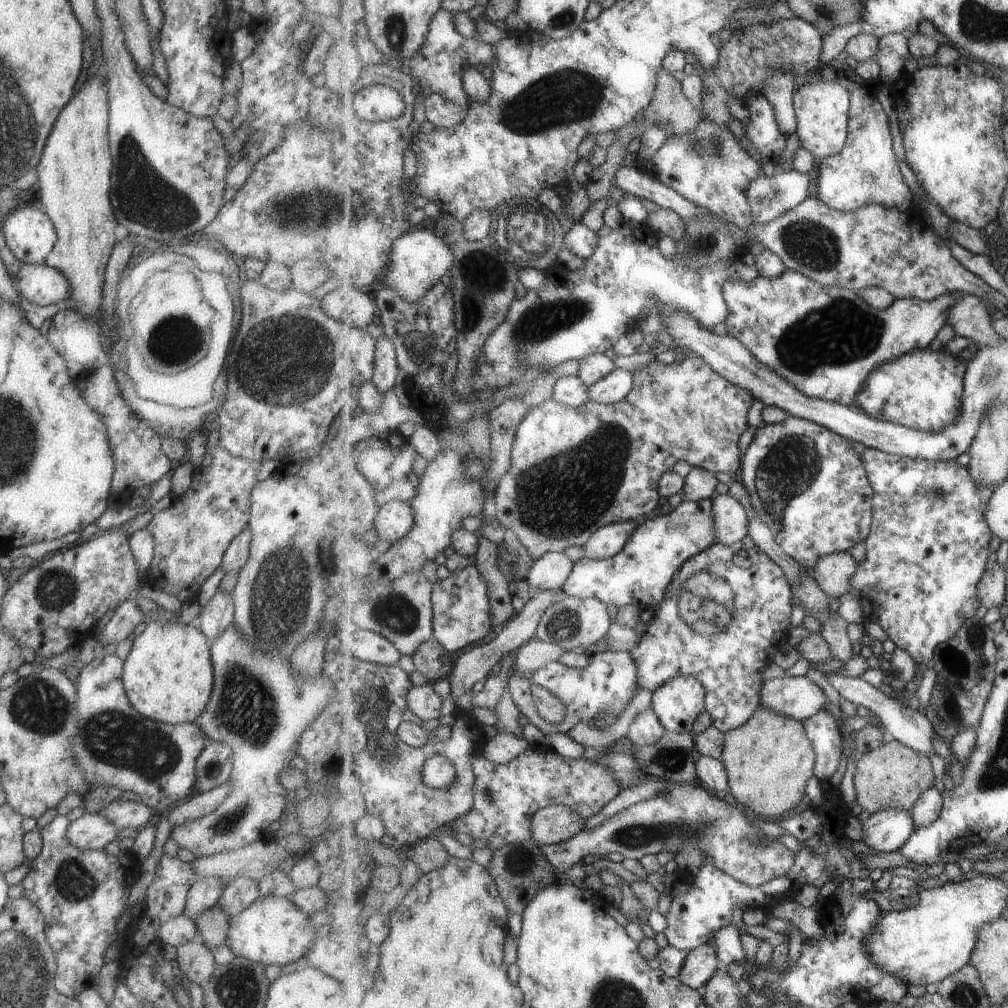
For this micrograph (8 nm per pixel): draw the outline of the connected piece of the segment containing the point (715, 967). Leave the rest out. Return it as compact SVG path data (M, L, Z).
M710 942L705 943L687 951L687 958L678 979L691 988L702 990L721 967L715 946Z

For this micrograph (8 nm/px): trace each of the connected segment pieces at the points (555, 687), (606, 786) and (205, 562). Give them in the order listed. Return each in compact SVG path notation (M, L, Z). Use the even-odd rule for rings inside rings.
M607 650L592 655L592 664L585 668L572 667L555 660L536 670L533 675L510 673L507 682L513 701L522 714L545 736L549 736L551 733L567 733L579 721L595 726L594 718L601 711L613 711L619 719L622 710L639 692L637 677L637 664L632 660L630 652ZM536 684L549 690L561 701L565 710L562 721L549 723L539 716L533 700L533 685Z
M531 745L521 756L507 764L497 764L491 762L488 758L477 756L474 760L474 773L476 774L473 789L474 805L469 813L451 821L449 826L455 832L463 832L463 834L468 834L473 839L483 838L483 840L489 840L491 836L499 834L501 837L506 838L506 842L511 844L523 844L533 838L534 816L542 808L555 804L567 805L585 818L589 818L589 816L601 812L603 806L609 804L622 789L614 774L611 774L609 767L599 761L567 758L553 752L553 748L549 746Z
M213 433L205 447L205 453L213 457L211 464L195 469L189 488L178 497L172 496L171 504L155 513L144 526L154 542L152 559L144 582L154 589L175 596L181 603L194 602L201 584L220 566L225 549L247 525L250 515L248 496L251 488L259 481L265 480L278 465L278 462L273 459L250 461L243 457L231 456L218 445L219 442L217 433Z

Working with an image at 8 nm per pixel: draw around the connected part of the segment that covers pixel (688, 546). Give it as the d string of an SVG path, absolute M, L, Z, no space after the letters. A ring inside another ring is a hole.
M712 499L685 501L681 502L668 515L664 516L657 513L653 518L639 526L629 542L615 556L601 560L584 557L575 563L573 572L564 584L564 589L569 596L598 598L606 604L612 604L618 610L629 605L638 606L640 609L652 608L654 611L657 610L661 605L664 605L666 590L670 588L670 584L674 581L674 576L681 566L692 556L715 544L713 504Z

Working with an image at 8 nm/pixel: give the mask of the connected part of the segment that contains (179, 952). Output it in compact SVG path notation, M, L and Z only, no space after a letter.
M199 939L176 947L176 961L183 976L202 987L213 974L217 964L213 955Z

